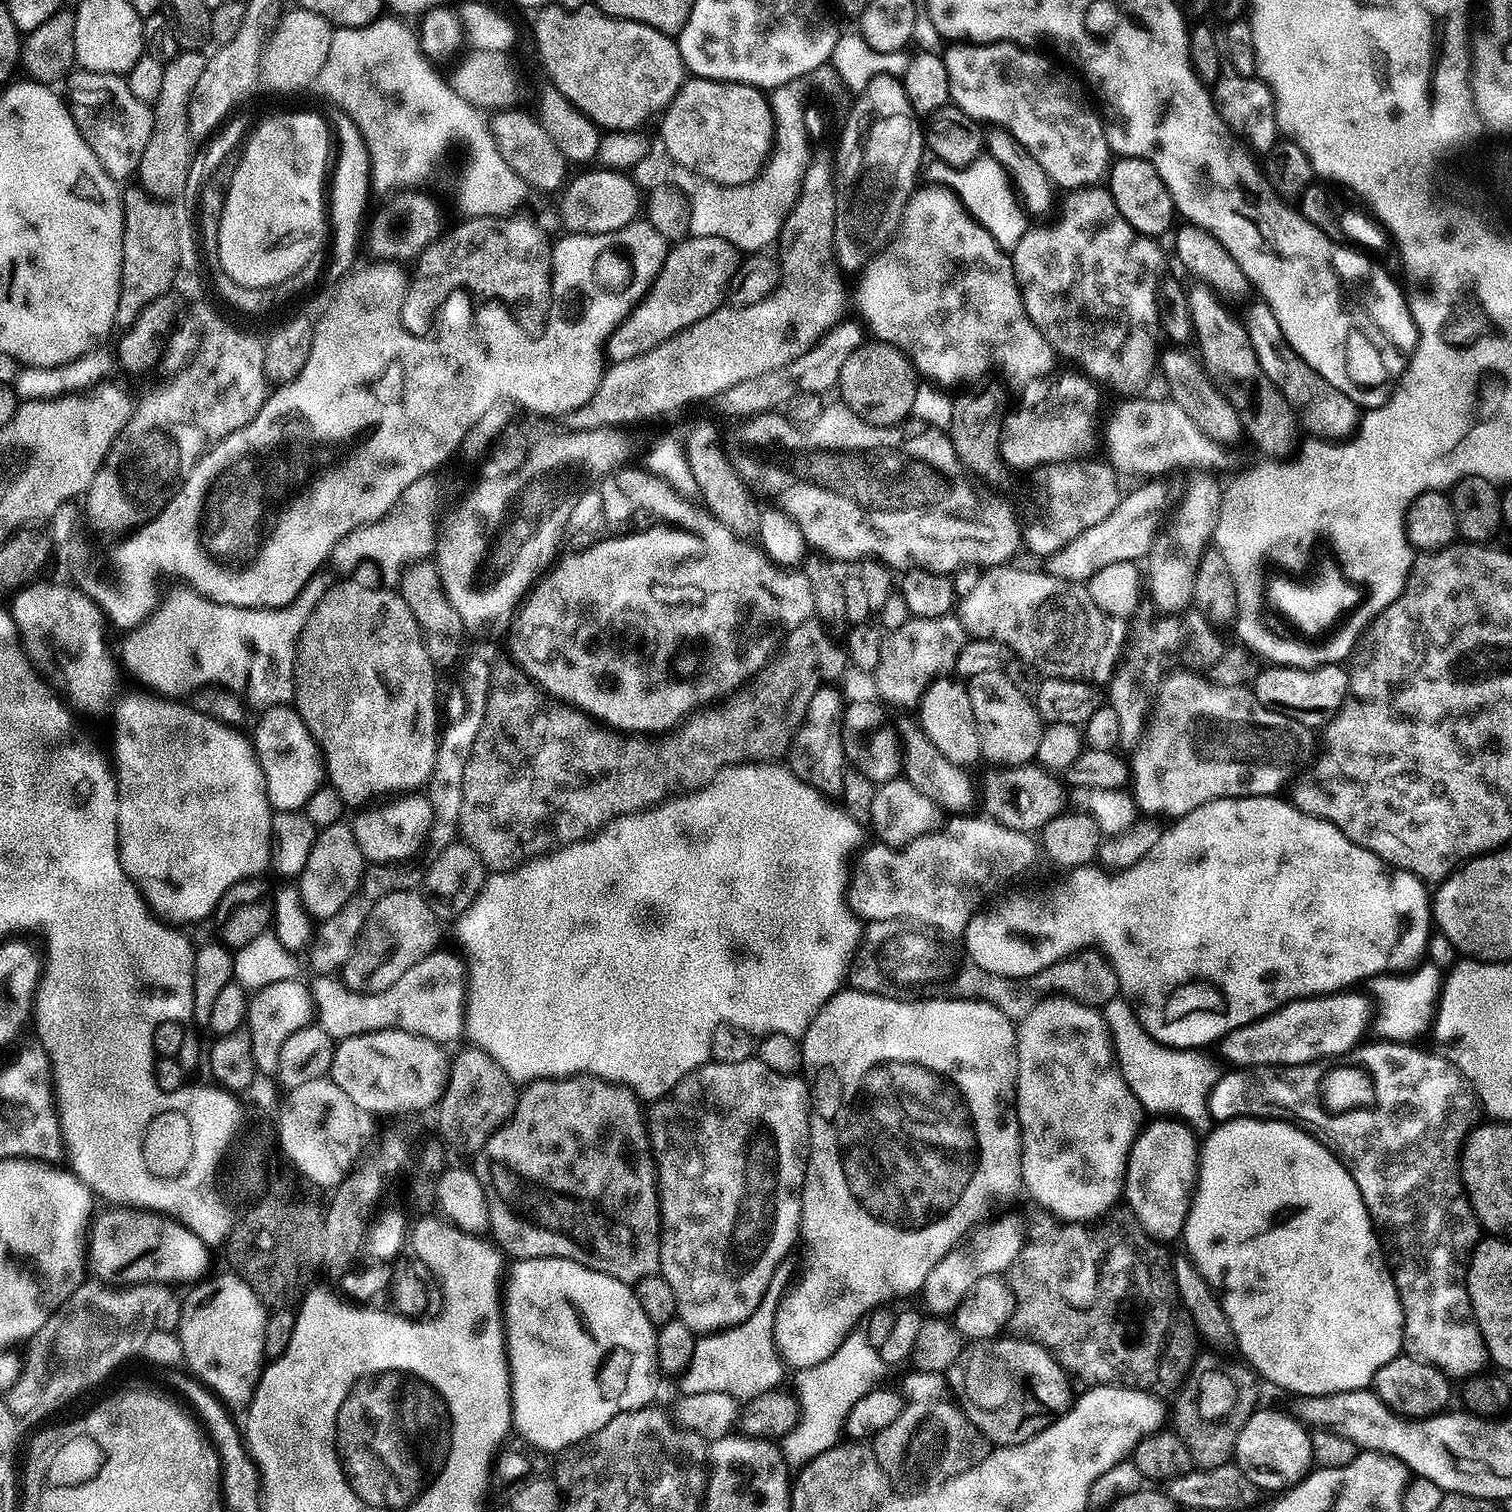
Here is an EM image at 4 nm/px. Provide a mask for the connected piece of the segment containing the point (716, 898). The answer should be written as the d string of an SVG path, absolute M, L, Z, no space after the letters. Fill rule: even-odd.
M769 762L763 765L737 765L724 768L712 781L697 792L682 794L675 800L665 801L662 805L648 809L643 813L633 816L620 817L586 840L577 844L568 844L565 848L557 849L544 857L537 857L527 864L521 865L514 872L498 872L489 875L484 881L484 889L476 896L476 901L461 915L454 924L461 940L472 947L467 953L466 963L468 972L468 1003L464 1014L464 1027L466 1036L469 1036L475 1047L481 1048L514 1082L527 1082L530 1080L554 1080L562 1076L597 1076L603 1080L612 1080L616 1084L625 1084L631 1092L635 1092L644 1102L655 1102L671 1092L674 1085L682 1082L696 1068L710 1060L710 1034L714 1034L714 1026L729 1024L738 1026L738 1030L746 1030L754 1038L763 1038L770 1034L786 1034L787 1036L803 1037L810 1026L810 1022L835 992L841 991L842 981L847 977L848 966L852 963L852 955L862 943L860 937L861 921L852 915L851 909L844 903L844 885L846 882L846 864L848 854L861 847L860 839L864 836L865 829L862 825L850 818L843 809L837 810L829 804L819 793L813 791L806 782L802 782L794 775L791 767L780 762Z

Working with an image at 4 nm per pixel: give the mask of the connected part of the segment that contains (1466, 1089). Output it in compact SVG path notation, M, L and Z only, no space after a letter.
M1381 1039L1380 1044L1363 1043L1348 1053L1347 1056L1330 1060L1316 1060L1312 1064L1291 1064L1281 1068L1238 1068L1228 1070L1228 1073L1217 1079L1216 1085L1208 1095L1208 1114L1213 1121L1237 1120L1239 1116L1253 1116L1255 1120L1287 1120L1289 1124L1309 1132L1314 1139L1326 1146L1346 1166L1350 1178L1358 1186L1362 1194L1362 1202L1366 1202L1366 1210L1370 1214L1372 1224L1382 1241L1382 1247L1386 1253L1389 1268L1392 1269L1392 1277L1398 1290L1398 1298L1402 1302L1402 1314L1404 1315L1404 1347L1403 1355L1414 1358L1418 1362L1426 1362L1438 1370L1442 1370L1449 1378L1467 1378L1485 1371L1484 1364L1489 1363L1488 1347L1476 1325L1474 1310L1468 1293L1468 1262L1472 1258L1472 1252L1482 1239L1480 1220L1472 1204L1468 1201L1468 1194L1464 1191L1464 1184L1460 1181L1460 1150L1465 1140L1477 1127L1482 1116L1479 1100L1476 1099L1476 1091L1472 1084L1460 1071L1440 1055L1439 1051L1423 1052L1416 1048L1412 1042L1397 1042Z

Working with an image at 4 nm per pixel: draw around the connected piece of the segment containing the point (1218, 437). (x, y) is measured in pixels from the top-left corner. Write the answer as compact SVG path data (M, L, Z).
M1168 346L1168 349L1161 351L1158 356L1158 372L1164 375L1164 384L1168 387L1167 395L1178 406L1182 406L1194 426L1206 434L1214 442L1225 446L1231 446L1242 440L1242 425L1234 406L1222 393L1220 388L1208 376L1208 371L1204 368L1203 363L1195 355L1192 356L1183 347Z

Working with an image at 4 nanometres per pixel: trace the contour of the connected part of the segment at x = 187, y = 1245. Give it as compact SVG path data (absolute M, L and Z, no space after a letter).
M105 1208L105 1212L97 1214L96 1221L94 1216L86 1236L86 1268L95 1279L113 1286L175 1284L187 1279L199 1281L209 1271L209 1245L171 1216L150 1212L147 1208Z

